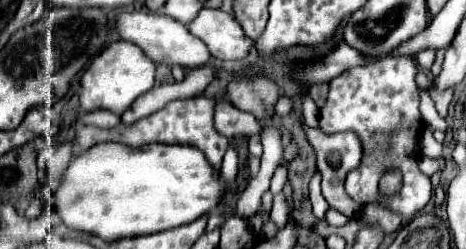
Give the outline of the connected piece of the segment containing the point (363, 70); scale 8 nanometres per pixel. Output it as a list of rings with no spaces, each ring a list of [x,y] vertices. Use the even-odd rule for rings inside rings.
[[[408,56],[384,58],[368,66],[356,66],[334,80],[330,80],[330,92],[326,106],[320,110],[320,128],[333,134],[351,130],[362,142],[362,164],[348,172],[346,190],[358,204],[384,202],[390,210],[404,216],[404,222],[412,220],[430,200],[430,178],[418,170],[418,128],[420,128],[420,88],[416,84],[418,68]],[[388,168],[398,168],[404,176],[404,186],[396,196],[382,196],[378,182]]]

